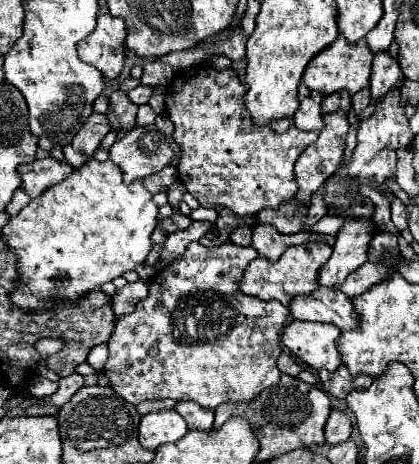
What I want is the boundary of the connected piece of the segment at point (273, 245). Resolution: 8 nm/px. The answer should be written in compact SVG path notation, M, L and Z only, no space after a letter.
M257 225L253 229L251 245L257 249L259 257L263 257L267 261L277 261L287 247L309 241L321 241L321 243L333 245L335 237L333 235L321 235L321 233L314 233L313 231L283 235L273 225Z

